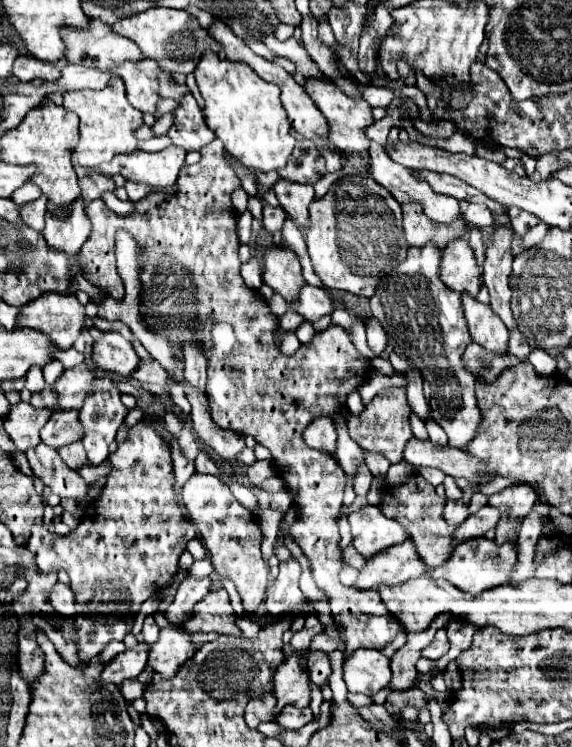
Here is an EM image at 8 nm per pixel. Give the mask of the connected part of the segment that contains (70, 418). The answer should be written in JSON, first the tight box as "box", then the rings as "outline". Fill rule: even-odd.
{"box":[42,410,84,448],"outline":[[[54,410],[46,426],[42,428],[42,442],[50,448],[60,448],[84,438],[84,430],[78,424],[78,410]]]}

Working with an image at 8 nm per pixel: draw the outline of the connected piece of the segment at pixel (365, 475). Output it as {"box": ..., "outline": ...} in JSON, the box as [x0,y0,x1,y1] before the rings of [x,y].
{"box":[354,462,373,496],"outline":[[[364,462],[360,463],[357,469],[356,482],[354,482],[354,491],[356,495],[365,496],[368,494],[373,475]]]}

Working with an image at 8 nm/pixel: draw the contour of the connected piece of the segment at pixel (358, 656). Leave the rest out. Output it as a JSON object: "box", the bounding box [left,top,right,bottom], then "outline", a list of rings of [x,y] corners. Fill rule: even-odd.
{"box":[344,648,390,696],"outline":[[[360,648],[344,660],[344,682],[350,692],[374,696],[390,682],[390,660],[372,648]]]}

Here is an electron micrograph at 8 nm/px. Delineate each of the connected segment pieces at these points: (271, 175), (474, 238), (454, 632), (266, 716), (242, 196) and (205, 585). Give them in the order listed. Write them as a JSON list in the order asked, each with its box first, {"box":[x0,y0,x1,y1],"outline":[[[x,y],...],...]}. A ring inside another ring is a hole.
[{"box":[254,172,278,191],"outline":[[[254,172],[256,181],[261,185],[264,191],[272,188],[272,184],[278,180],[278,172]]]},{"box":[469,227,485,272],"outline":[[[472,227],[469,231],[469,244],[471,248],[474,250],[474,254],[478,260],[478,265],[481,269],[481,272],[483,272],[483,262],[485,258],[485,252],[484,252],[484,244],[482,241],[482,234],[479,228]]]},{"box":[422,620,478,680],"outline":[[[450,620],[450,624],[448,624],[446,630],[448,630],[448,640],[452,642],[452,646],[450,646],[448,654],[444,654],[442,658],[436,660],[436,672],[432,672],[432,674],[422,674],[424,680],[430,680],[430,676],[444,672],[446,666],[448,666],[448,662],[456,660],[464,650],[468,650],[468,648],[470,648],[470,642],[472,642],[472,638],[474,638],[474,634],[476,634],[478,628],[476,628],[476,626],[470,626],[470,624],[464,624],[464,622]]]},{"box":[246,694,276,728],"outline":[[[266,694],[262,698],[252,698],[246,706],[248,728],[256,728],[262,722],[272,722],[274,720],[274,706],[276,706],[276,698],[272,694]]]},{"box":[232,188,248,214],"outline":[[[242,188],[234,190],[232,192],[232,206],[234,206],[236,214],[242,214],[246,210],[246,204],[248,204],[248,194]]]},{"box":[166,576,212,624],"outline":[[[188,576],[178,592],[176,592],[176,598],[174,602],[170,604],[166,613],[166,618],[170,623],[177,624],[182,623],[188,616],[190,611],[206,594],[208,594],[208,588],[212,586],[212,580],[210,578],[192,578]]]}]

